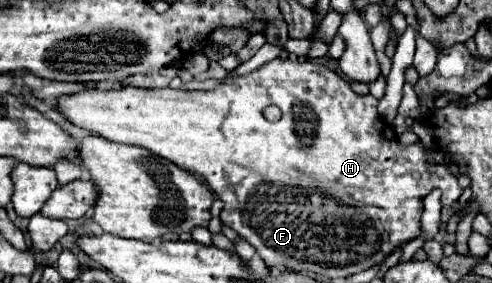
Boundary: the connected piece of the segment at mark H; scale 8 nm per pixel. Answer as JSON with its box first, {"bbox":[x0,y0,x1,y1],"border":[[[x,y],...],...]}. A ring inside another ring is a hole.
{"bbox":[57,58,463,246],"border":[[[275,58],[275,60],[271,60],[271,62],[267,62],[267,64],[263,64],[259,70],[255,70],[255,72],[251,72],[251,74],[247,74],[247,76],[239,76],[239,78],[233,78],[233,80],[227,80],[227,82],[223,82],[221,86],[217,86],[217,88],[213,88],[213,90],[173,90],[173,88],[135,88],[135,86],[127,86],[127,88],[121,88],[120,90],[113,90],[104,88],[101,89],[97,83],[85,83],[85,84],[94,84],[97,86],[97,89],[93,88],[93,90],[81,90],[81,92],[75,92],[75,94],[69,94],[69,96],[59,96],[57,98],[57,110],[63,114],[63,118],[67,120],[67,122],[71,122],[73,126],[77,126],[77,128],[83,128],[83,130],[87,130],[89,134],[93,134],[93,136],[101,136],[101,138],[105,138],[105,140],[111,140],[111,142],[119,142],[119,144],[129,144],[129,146],[141,146],[141,148],[145,148],[145,150],[149,150],[149,152],[153,152],[155,156],[161,156],[161,158],[165,158],[165,160],[169,160],[169,162],[173,162],[173,164],[177,164],[179,168],[183,168],[183,170],[187,170],[187,172],[193,172],[193,174],[199,174],[199,176],[203,176],[203,178],[209,178],[209,174],[213,172],[213,168],[219,168],[221,170],[221,174],[223,174],[223,178],[227,180],[227,184],[231,184],[231,186],[235,186],[235,196],[239,198],[239,206],[251,206],[251,202],[255,202],[255,198],[257,198],[257,190],[259,190],[259,186],[263,186],[263,182],[279,182],[279,184],[287,184],[287,186],[303,186],[303,188],[307,188],[307,190],[323,190],[325,194],[331,194],[331,198],[339,198],[339,202],[347,202],[347,206],[371,206],[371,208],[375,208],[375,210],[379,210],[379,218],[383,218],[383,226],[387,226],[387,230],[391,230],[391,242],[399,242],[399,246],[403,246],[403,244],[407,244],[407,242],[411,242],[411,240],[415,240],[415,238],[419,238],[421,236],[421,212],[423,212],[423,198],[433,190],[433,188],[439,188],[441,190],[441,204],[443,206],[447,206],[447,208],[451,208],[457,200],[459,200],[459,196],[463,194],[463,188],[457,184],[457,178],[453,176],[453,172],[447,168],[447,166],[441,166],[441,164],[433,164],[433,160],[429,160],[429,156],[425,154],[425,148],[417,142],[417,144],[411,144],[411,146],[403,146],[399,140],[397,140],[397,134],[393,132],[393,128],[377,114],[377,98],[373,98],[371,94],[367,94],[367,96],[357,96],[353,90],[351,90],[351,86],[349,86],[349,82],[347,80],[343,80],[341,76],[337,76],[333,70],[329,70],[327,66],[321,66],[321,64],[315,64],[315,62],[291,62],[291,60],[281,60],[281,58]],[[267,106],[277,106],[279,110],[281,110],[281,120],[279,122],[269,122],[269,120],[265,120],[263,118],[263,108],[267,108]]]}

